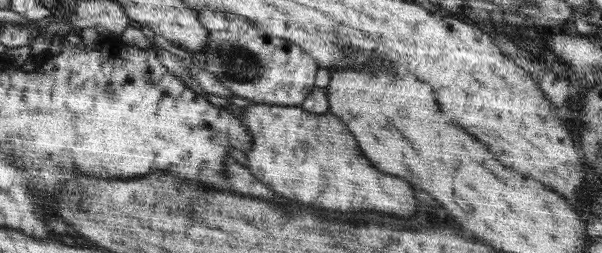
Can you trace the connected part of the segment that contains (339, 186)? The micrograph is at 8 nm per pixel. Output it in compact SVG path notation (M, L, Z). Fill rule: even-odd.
M254 103L244 110L242 120L258 142L251 146L254 152L248 152L248 168L274 192L302 204L320 200L322 204L318 202L318 208L326 208L326 202L330 202L330 208L342 212L376 210L398 216L412 216L418 212L418 202L410 184L370 166L354 136L332 113L311 113L300 105L262 103Z

